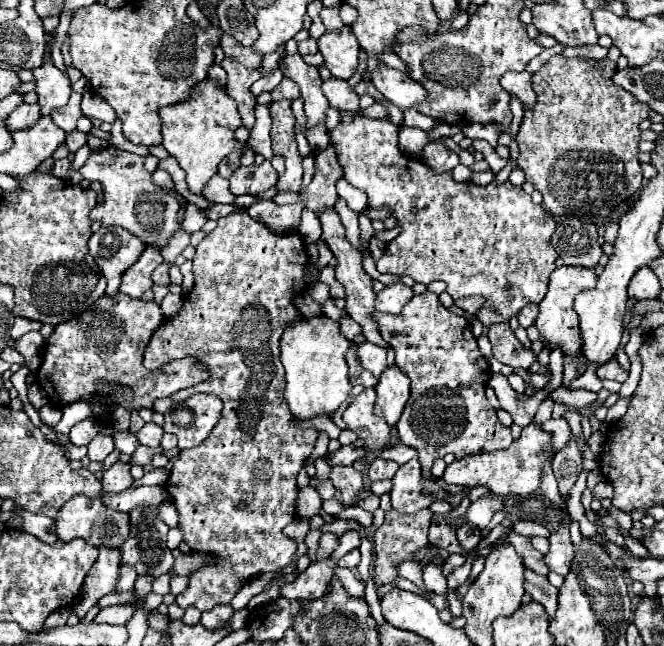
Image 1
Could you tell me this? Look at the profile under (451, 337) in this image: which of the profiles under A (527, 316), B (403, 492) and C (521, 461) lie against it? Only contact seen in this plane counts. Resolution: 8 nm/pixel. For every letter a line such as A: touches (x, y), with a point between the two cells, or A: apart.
A: apart
B: touches (420, 481)
C: touches (486, 451)

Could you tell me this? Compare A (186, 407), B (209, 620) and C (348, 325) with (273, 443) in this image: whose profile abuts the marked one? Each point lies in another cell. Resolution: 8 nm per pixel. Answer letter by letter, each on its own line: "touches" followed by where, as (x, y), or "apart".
A: touches (213, 426)
B: touches (216, 605)
C: apart

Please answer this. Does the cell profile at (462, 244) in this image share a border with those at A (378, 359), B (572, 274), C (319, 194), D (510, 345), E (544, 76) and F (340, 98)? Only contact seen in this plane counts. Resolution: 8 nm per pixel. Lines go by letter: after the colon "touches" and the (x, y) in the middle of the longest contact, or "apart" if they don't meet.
A: apart
B: touches (547, 287)
C: touches (337, 158)
D: touches (497, 322)
E: touches (548, 210)
F: touches (348, 111)

